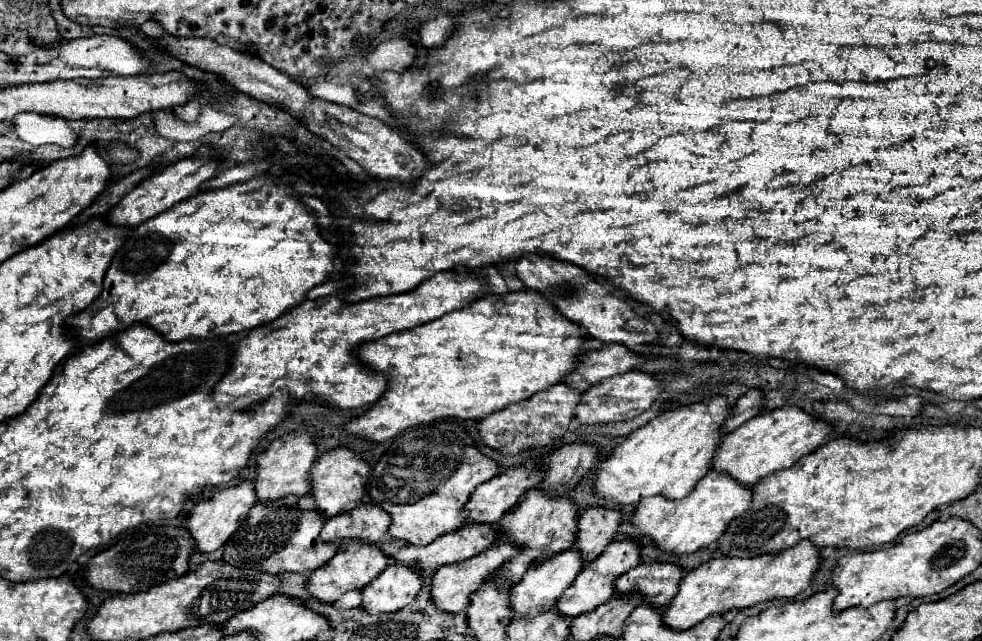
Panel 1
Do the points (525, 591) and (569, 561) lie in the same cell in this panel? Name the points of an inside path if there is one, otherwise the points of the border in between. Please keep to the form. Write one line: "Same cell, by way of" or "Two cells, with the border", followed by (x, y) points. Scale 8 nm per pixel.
Same cell, by way of (546, 571)

